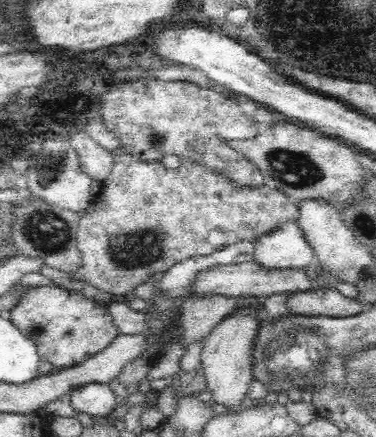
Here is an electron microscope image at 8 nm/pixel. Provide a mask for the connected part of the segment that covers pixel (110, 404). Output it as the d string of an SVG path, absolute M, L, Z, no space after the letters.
M87 383L75 387L70 394L71 407L88 415L110 415L119 404L109 384Z

